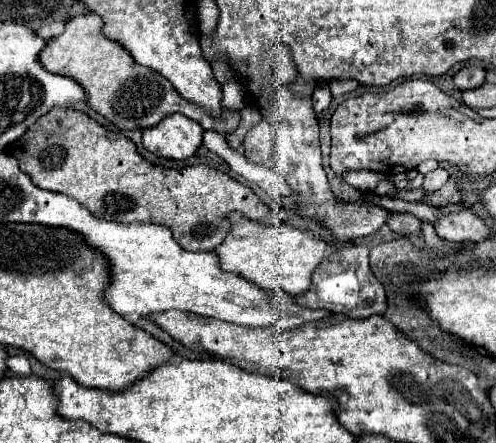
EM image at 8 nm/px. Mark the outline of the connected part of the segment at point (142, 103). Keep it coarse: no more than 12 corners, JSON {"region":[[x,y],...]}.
{"region":[[95,13],[69,19],[41,63],[85,85],[119,129],[171,113],[213,125],[171,83],[103,35]]}

